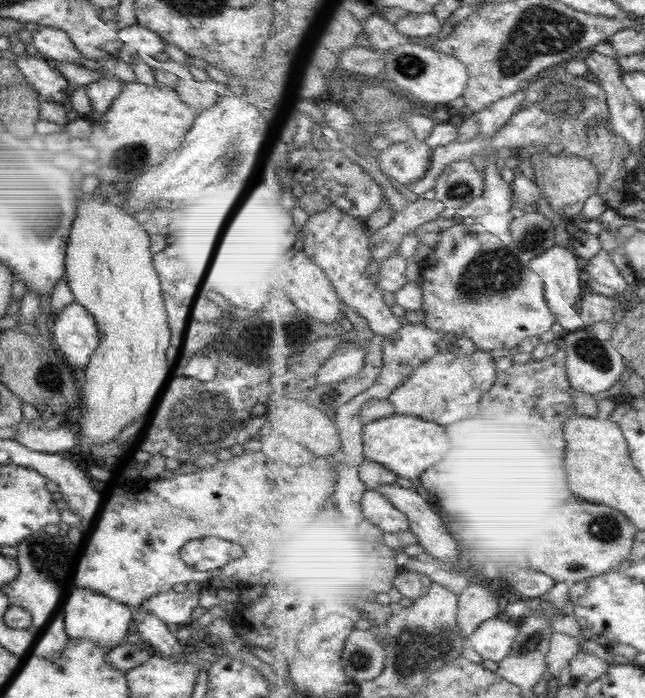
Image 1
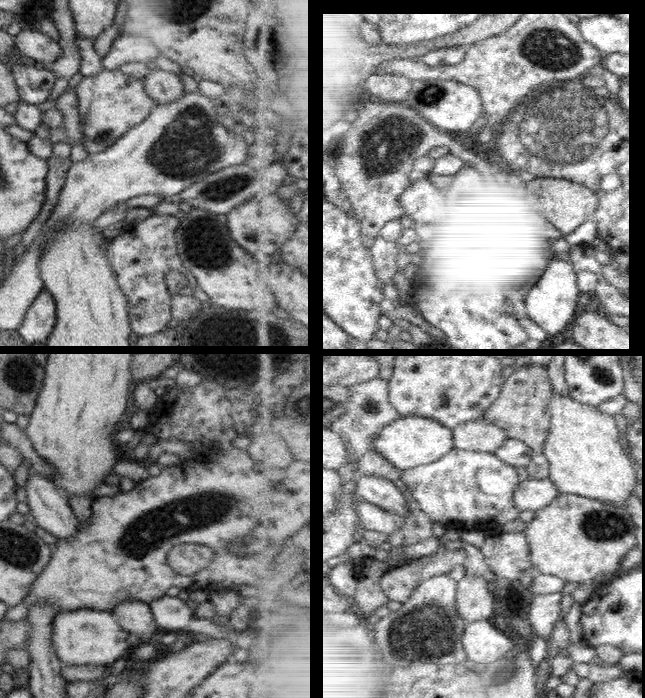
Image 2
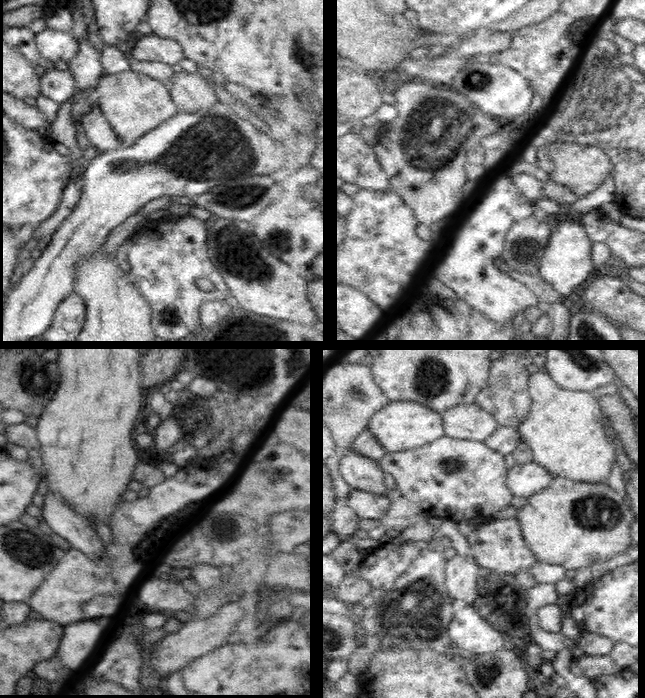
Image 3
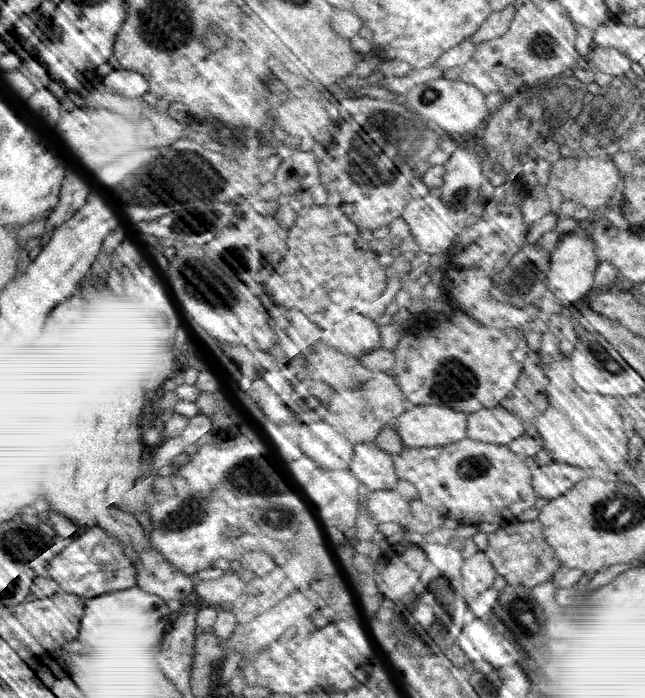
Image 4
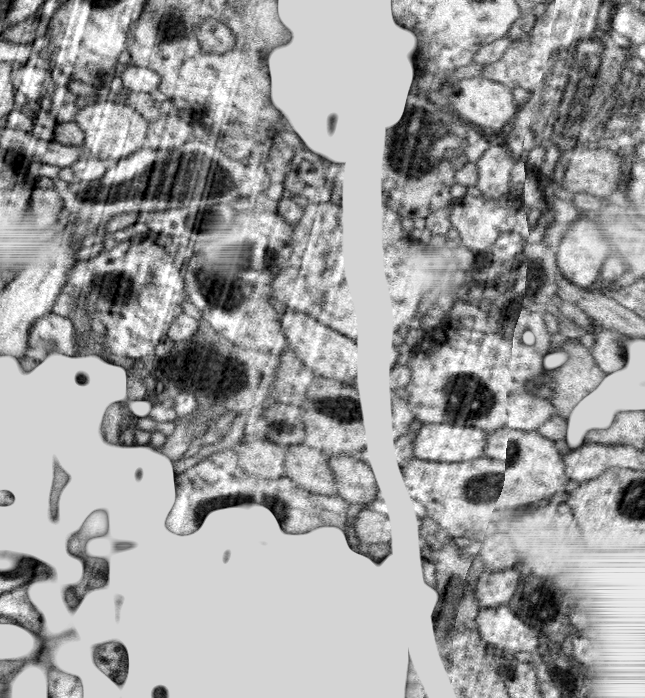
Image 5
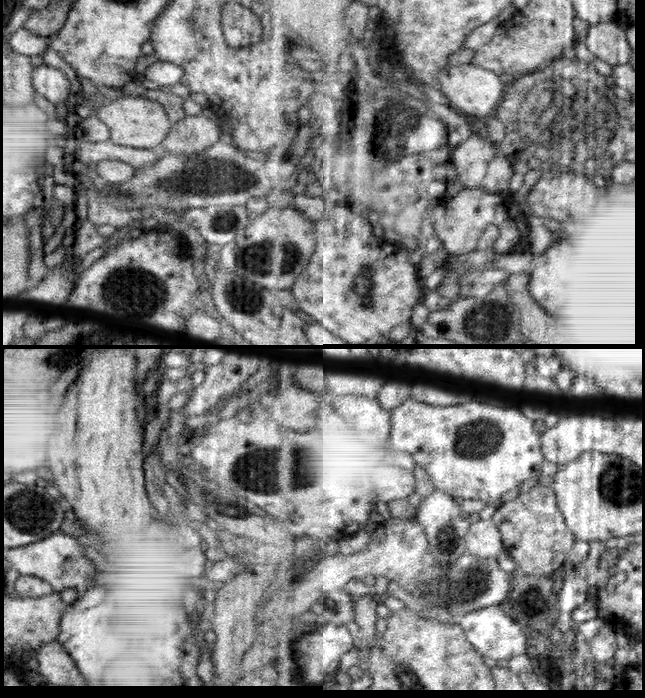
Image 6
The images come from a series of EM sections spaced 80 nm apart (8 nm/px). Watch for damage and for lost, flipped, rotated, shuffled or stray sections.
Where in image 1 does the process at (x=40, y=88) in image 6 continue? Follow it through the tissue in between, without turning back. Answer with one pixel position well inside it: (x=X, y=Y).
(x=52, y=43)

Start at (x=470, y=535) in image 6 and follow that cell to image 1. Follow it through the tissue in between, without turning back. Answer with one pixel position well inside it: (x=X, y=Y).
(x=476, y=604)

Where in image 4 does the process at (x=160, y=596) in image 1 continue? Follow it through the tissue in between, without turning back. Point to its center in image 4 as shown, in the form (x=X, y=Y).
(x=214, y=592)

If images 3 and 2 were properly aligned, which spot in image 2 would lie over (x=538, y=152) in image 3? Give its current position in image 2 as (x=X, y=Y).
(x=526, y=188)

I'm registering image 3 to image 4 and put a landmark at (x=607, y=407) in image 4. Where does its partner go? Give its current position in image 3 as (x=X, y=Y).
(x=582, y=404)

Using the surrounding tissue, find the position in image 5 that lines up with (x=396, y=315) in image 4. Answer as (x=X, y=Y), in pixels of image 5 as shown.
(x=412, y=331)

